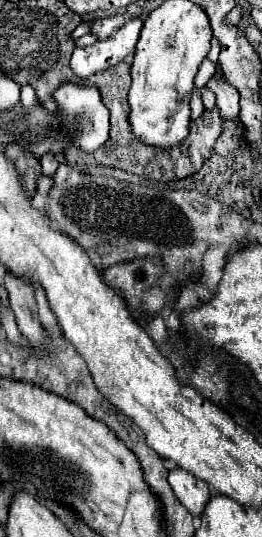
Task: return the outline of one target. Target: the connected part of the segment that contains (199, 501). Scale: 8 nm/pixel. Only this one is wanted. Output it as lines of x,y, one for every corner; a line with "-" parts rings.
175,466
169,472
169,484
171,484
177,500
181,504
185,504
185,508
197,518
203,512
203,508
211,496
209,486
179,466

